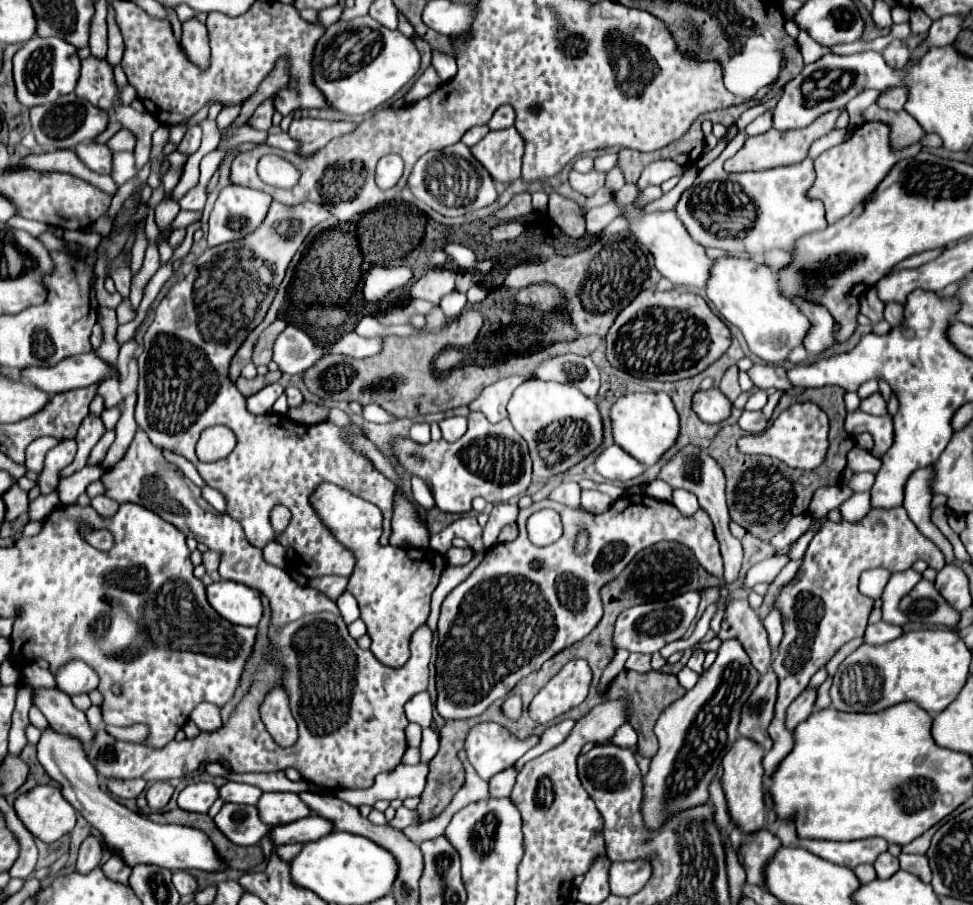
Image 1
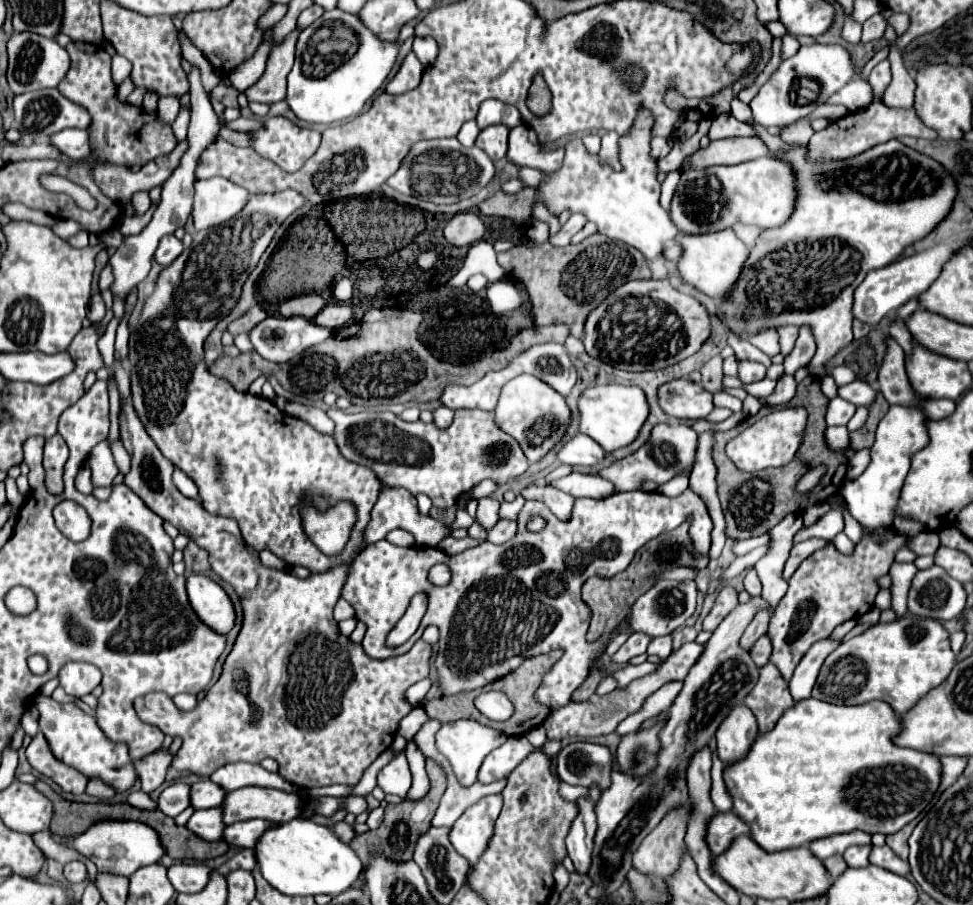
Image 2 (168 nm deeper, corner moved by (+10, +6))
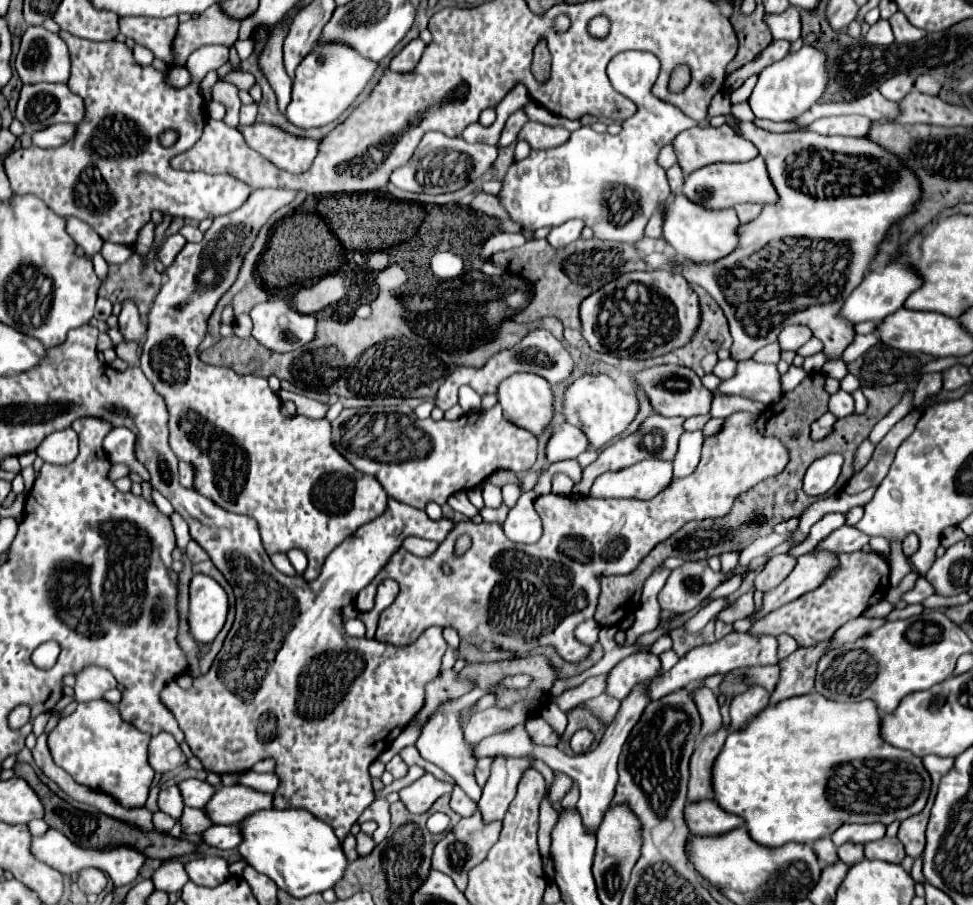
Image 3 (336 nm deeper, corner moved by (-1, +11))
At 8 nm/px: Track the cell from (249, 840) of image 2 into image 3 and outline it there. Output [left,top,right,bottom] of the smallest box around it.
[202,824,242,850]

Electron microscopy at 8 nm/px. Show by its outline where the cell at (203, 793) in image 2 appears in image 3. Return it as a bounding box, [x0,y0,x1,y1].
[178,780,218,808]

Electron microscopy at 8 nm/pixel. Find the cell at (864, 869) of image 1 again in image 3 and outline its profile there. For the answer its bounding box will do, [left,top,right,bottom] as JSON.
[814,838,838,866]

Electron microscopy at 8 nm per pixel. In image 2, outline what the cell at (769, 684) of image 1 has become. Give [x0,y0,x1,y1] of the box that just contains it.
[745,663,793,733]

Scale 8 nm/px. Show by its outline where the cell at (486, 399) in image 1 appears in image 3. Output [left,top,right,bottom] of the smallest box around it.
[436,328,574,410]

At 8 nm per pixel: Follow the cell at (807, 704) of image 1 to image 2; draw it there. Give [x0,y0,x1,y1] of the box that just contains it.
[789,637,841,701]

